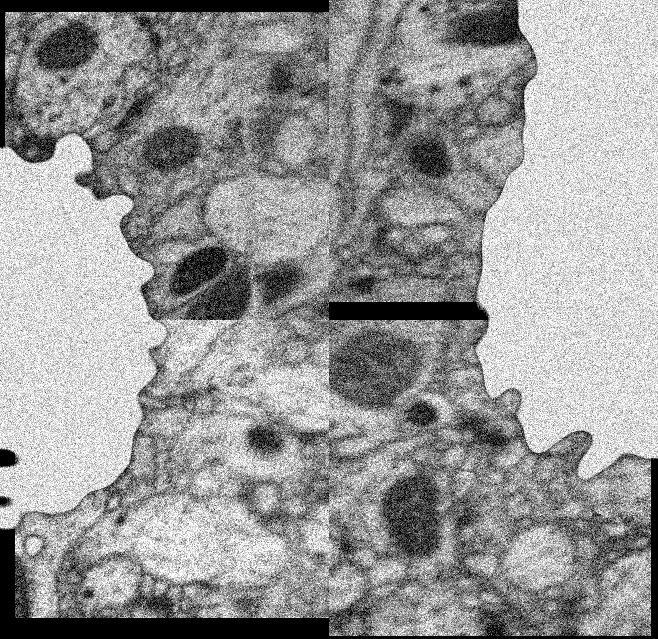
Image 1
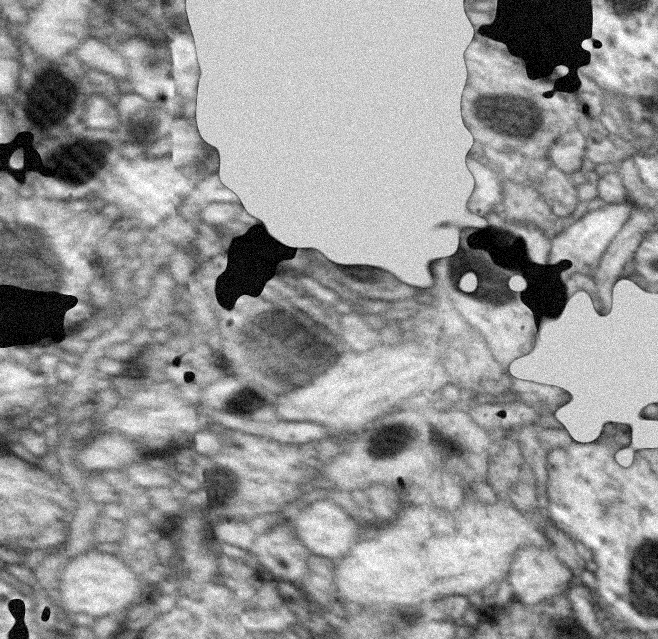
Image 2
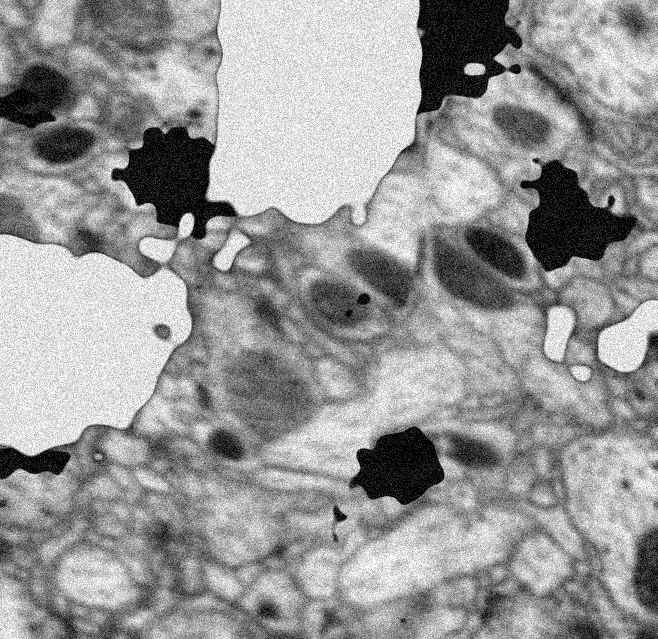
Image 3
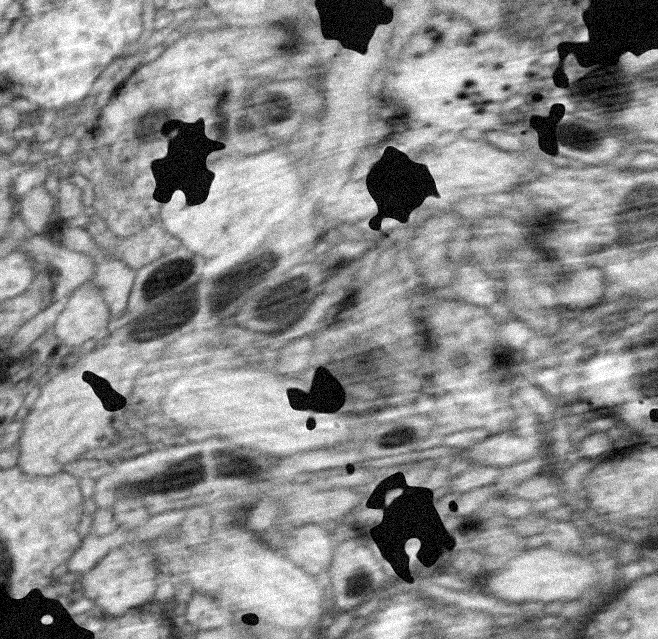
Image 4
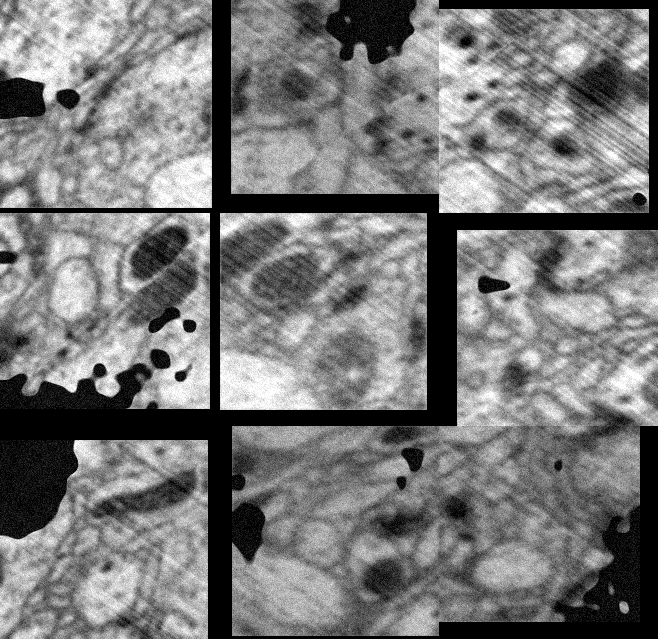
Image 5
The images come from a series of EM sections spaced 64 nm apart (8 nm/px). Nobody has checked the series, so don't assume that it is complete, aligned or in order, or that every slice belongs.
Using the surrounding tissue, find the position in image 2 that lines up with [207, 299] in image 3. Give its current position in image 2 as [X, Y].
[213, 267]

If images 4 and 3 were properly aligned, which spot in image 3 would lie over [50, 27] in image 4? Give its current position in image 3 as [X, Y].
[638, 37]

